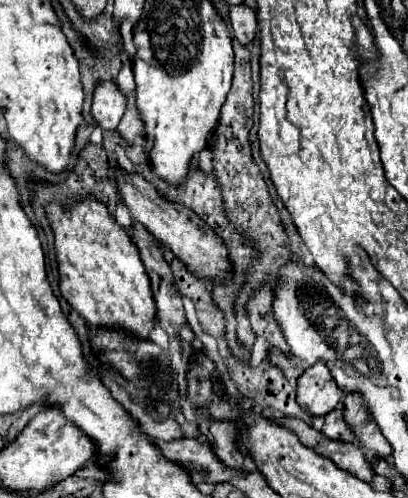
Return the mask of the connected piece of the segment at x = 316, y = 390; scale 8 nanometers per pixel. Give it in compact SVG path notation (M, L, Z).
M319 360L307 368L297 382L297 404L311 416L325 416L341 402L343 392L327 366Z

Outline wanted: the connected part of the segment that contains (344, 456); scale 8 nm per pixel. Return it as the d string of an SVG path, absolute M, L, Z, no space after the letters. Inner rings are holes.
M281 418L281 420L275 420L275 422L285 426L287 430L291 430L293 434L297 434L299 440L305 446L313 448L321 456L327 456L339 468L355 474L357 478L361 478L365 482L371 482L373 470L365 462L365 458L363 458L363 454L361 454L361 450L357 446L345 444L345 442L339 442L339 440L327 440L327 436L323 436L321 432L317 432L315 428L311 428L309 424L305 424L299 418Z

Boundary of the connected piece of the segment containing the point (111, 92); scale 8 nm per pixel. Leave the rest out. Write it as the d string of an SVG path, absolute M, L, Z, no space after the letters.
M101 82L93 96L91 114L103 130L115 130L125 114L127 98L121 94L115 82Z

